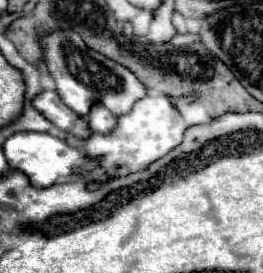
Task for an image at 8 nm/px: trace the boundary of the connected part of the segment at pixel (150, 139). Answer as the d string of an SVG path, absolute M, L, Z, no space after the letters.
M149 94L143 100L135 104L135 108L119 118L119 126L115 132L103 136L93 132L87 140L79 140L71 134L67 134L67 142L71 146L83 146L83 150L89 156L101 156L101 166L115 178L127 176L131 172L147 168L151 162L163 158L169 150L177 148L183 142L183 134L187 130L187 124L183 120L181 110L175 106L175 102L165 94Z

